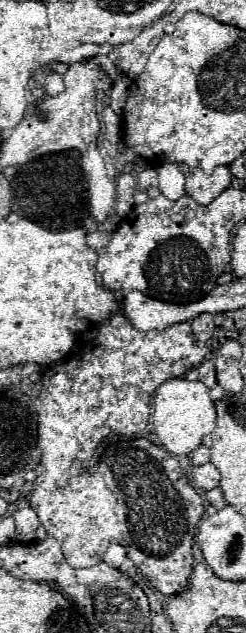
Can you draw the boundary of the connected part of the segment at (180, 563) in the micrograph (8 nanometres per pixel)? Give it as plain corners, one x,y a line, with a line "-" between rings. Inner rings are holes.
126,437
110,441
102,449
100,457
96,459
96,471
80,471
54,491
34,491
30,507
36,511
38,521
46,529
46,535
60,543
62,557
66,557
66,563
74,569
96,565
102,561
108,545
118,543
126,549
128,559
138,567
138,571
164,597
172,597
184,591
190,583
194,569
192,545
198,521
204,513
200,491
186,483
188,481
180,469
180,463
172,453
152,445
146,437

